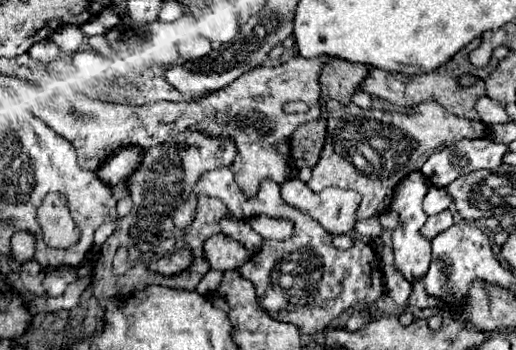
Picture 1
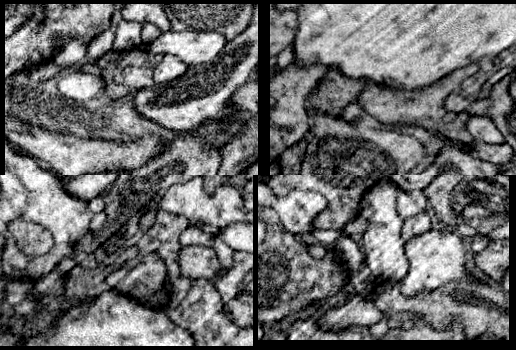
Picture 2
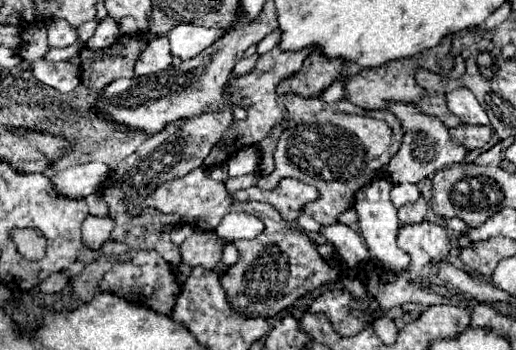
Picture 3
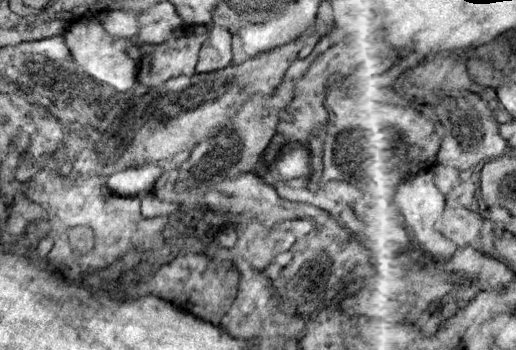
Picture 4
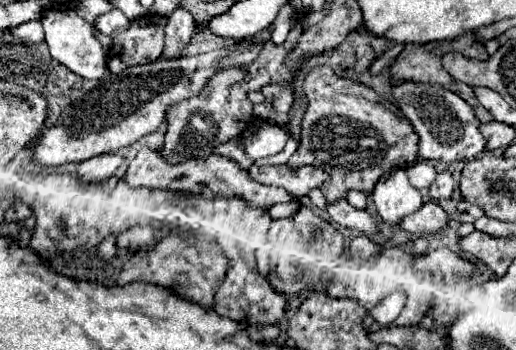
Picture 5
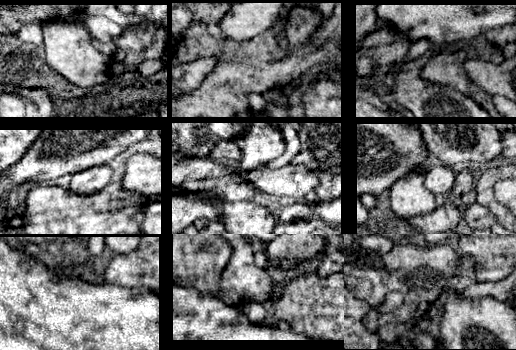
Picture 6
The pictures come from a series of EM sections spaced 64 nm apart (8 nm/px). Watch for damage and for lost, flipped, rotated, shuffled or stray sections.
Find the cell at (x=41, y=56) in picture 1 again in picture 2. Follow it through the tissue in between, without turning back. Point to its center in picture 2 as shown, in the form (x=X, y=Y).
(x=45, y=72)

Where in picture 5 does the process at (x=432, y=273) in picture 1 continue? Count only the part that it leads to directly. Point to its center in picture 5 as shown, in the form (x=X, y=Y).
(x=430, y=219)

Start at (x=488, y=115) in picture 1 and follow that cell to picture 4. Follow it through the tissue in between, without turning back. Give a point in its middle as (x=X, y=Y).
(x=515, y=100)

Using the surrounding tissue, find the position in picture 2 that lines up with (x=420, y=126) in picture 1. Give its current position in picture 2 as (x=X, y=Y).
(x=407, y=147)

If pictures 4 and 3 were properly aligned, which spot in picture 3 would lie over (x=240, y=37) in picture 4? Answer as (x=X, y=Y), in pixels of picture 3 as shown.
(x=179, y=41)

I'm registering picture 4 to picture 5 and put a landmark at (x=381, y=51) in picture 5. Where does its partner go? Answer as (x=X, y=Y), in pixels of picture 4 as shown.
(x=406, y=53)

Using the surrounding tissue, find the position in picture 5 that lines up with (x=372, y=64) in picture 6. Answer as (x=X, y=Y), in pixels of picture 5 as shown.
(x=356, y=58)

